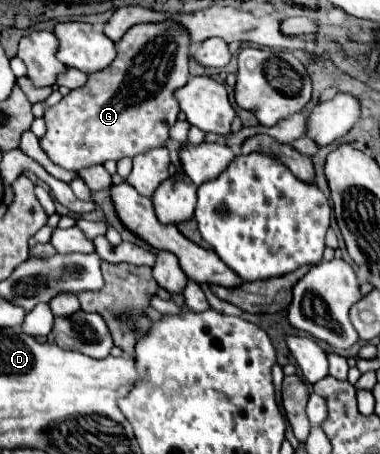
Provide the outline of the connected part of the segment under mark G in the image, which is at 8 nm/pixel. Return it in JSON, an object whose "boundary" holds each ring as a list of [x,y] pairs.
{"boundary":[[[170,19],[152,25],[140,23],[124,33],[124,39],[120,39],[120,47],[116,43],[116,49],[116,59],[104,71],[88,75],[86,85],[72,89],[58,105],[48,107],[44,113],[46,133],[40,139],[40,147],[48,155],[48,159],[62,169],[78,173],[84,167],[100,165],[110,159],[118,161],[122,157],[134,157],[144,151],[162,147],[170,139],[170,129],[174,127],[180,113],[180,107],[172,93],[188,81],[188,31],[184,31],[180,23]]]}

